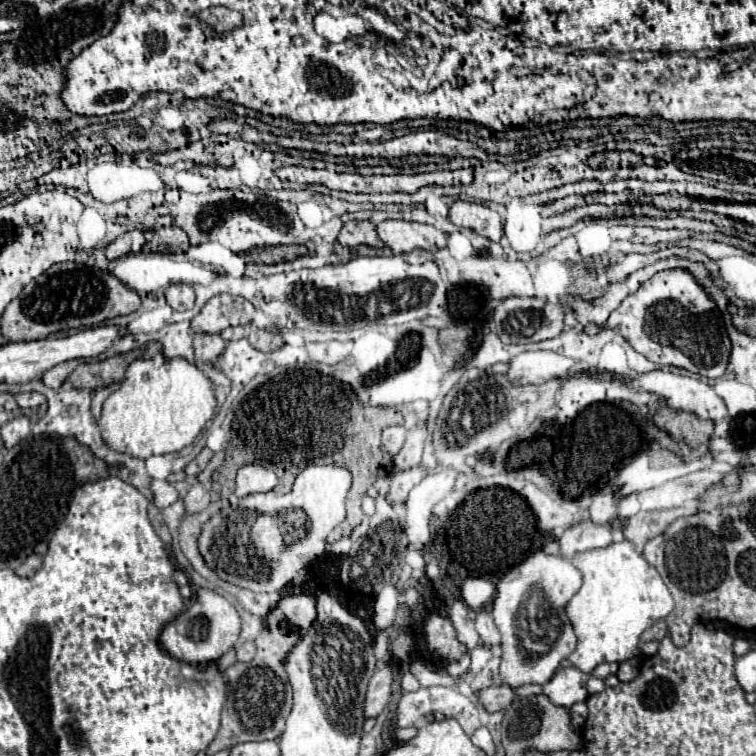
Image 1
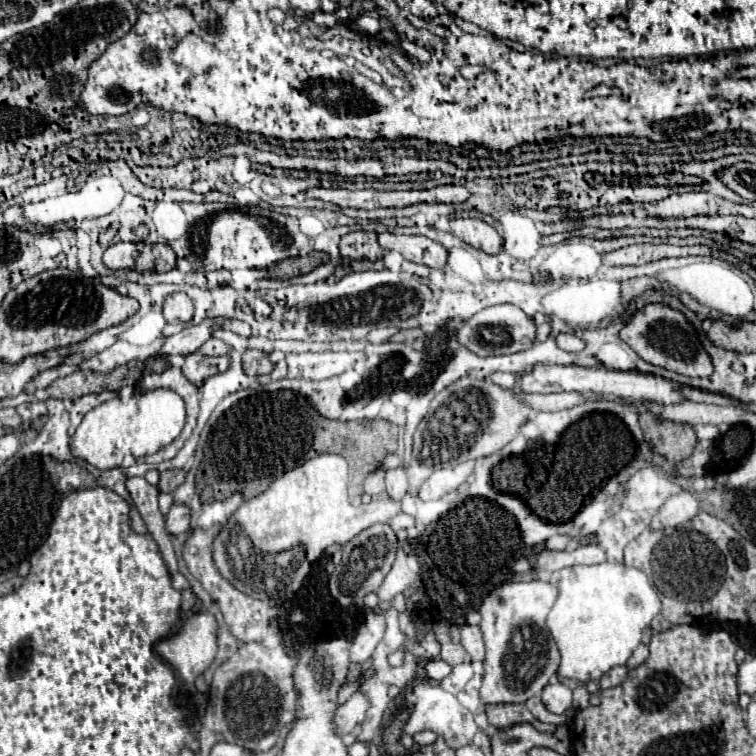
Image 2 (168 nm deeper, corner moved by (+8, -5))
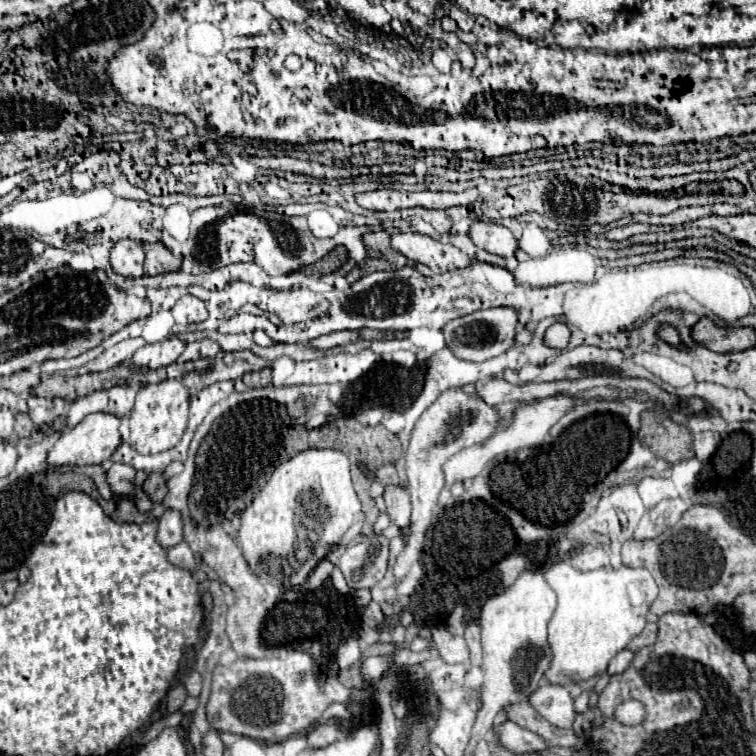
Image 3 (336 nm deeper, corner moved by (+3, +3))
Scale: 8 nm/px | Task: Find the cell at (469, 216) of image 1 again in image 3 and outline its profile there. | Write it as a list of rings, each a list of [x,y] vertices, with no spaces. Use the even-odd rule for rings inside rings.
[[[475,222],[471,226],[471,240],[481,250],[503,258],[511,258],[517,250],[517,240],[511,234],[511,230],[495,222]]]

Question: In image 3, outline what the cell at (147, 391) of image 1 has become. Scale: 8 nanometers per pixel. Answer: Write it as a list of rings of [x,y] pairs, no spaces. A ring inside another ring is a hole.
[[[89,414],[83,422],[79,422],[73,430],[65,430],[55,446],[47,454],[47,464],[53,468],[61,466],[87,466],[87,464],[103,464],[111,458],[115,448],[121,444],[119,434],[121,420],[109,414]]]

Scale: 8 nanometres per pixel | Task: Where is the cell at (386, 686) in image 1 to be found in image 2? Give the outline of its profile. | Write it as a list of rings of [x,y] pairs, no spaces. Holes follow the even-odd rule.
[[[364,692],[352,694],[336,712],[336,724],[338,724],[338,734],[350,734],[354,726],[362,724],[366,720],[366,712],[370,708],[370,698]]]

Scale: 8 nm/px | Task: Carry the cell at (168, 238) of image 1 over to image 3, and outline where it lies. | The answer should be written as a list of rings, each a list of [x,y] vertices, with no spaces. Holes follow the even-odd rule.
[[[161,242],[151,244],[145,258],[145,274],[157,276],[165,272],[177,272],[181,268],[181,256],[173,256]]]

